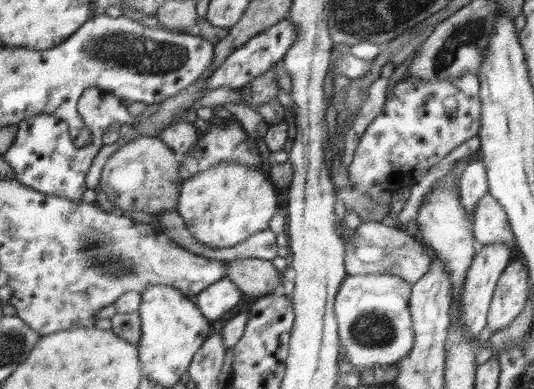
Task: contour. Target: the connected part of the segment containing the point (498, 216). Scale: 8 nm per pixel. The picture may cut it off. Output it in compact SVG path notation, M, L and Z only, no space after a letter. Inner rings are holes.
M487 193L475 207L473 215L474 237L480 247L505 243L516 252L516 240L501 205Z

